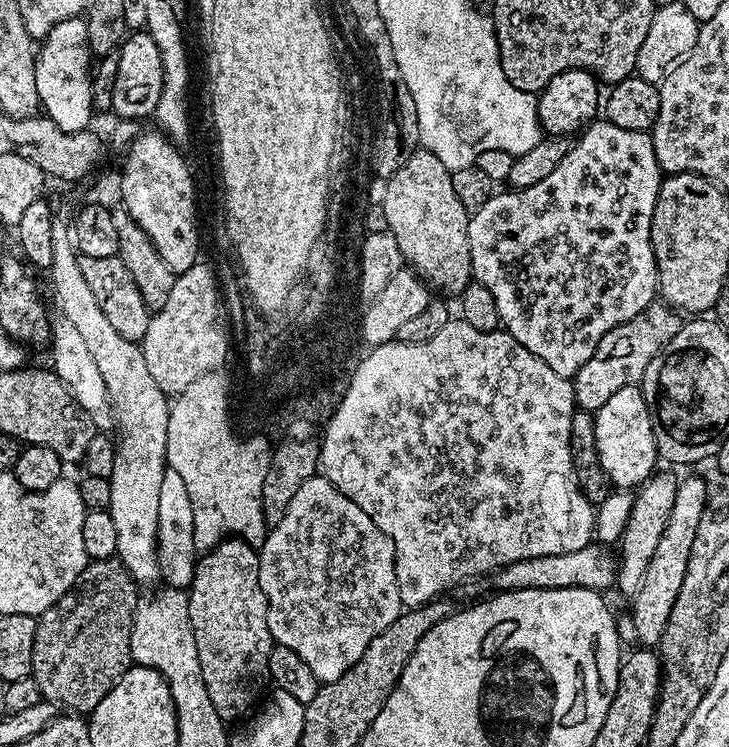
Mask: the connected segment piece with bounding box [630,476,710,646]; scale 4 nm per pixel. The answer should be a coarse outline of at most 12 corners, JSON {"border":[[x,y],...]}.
{"border":[[702,477],[679,481],[669,521],[630,600],[641,645],[670,622],[698,522]]}

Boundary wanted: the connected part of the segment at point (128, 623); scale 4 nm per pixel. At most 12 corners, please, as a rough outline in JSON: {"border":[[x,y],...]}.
{"border":[[93,560],[39,616],[31,676],[90,714],[134,664],[138,585]]}

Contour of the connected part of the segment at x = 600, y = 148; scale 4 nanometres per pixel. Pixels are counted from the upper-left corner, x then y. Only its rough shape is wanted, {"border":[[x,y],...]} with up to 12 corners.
{"border":[[600,118],[471,213],[475,283],[559,376],[658,296],[662,173]]}

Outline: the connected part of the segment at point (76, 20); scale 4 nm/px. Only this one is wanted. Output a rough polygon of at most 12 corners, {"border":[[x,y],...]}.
{"border":[[80,16],[38,48],[43,115],[67,132],[94,118],[94,57]]}

